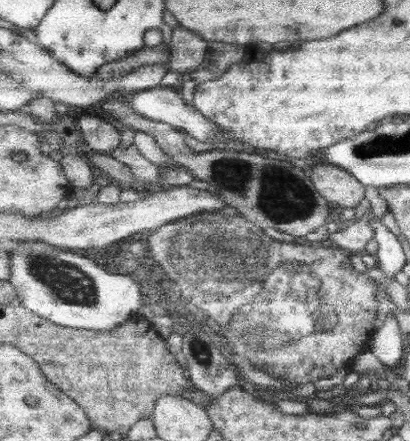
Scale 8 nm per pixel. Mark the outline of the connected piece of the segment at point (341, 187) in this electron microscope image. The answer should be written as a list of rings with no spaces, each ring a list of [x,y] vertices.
[[[323,162],[312,164],[312,175],[317,189],[334,206],[359,207],[365,199],[365,184],[348,169]]]

